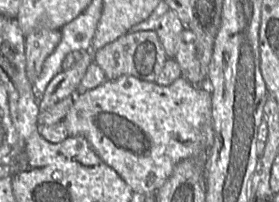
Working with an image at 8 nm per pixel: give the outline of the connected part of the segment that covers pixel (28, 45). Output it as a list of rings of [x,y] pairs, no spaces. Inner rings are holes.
[[[48,28],[36,29],[25,36],[26,72],[32,84],[41,74],[45,60],[57,47],[61,36],[61,30]]]

